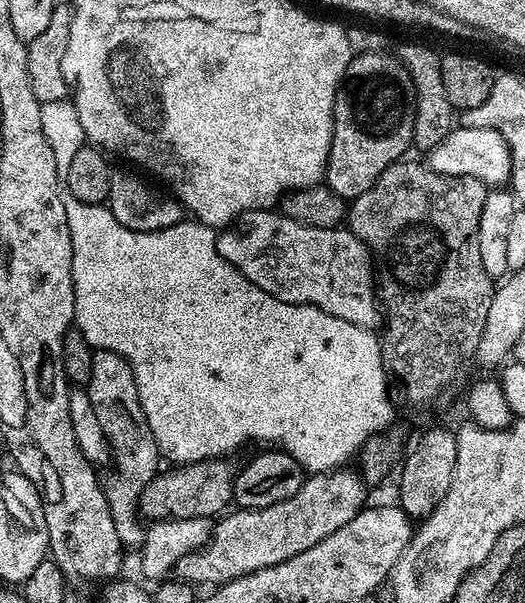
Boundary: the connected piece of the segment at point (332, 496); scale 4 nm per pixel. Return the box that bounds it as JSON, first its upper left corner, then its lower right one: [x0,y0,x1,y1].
[176,467,366,586]

